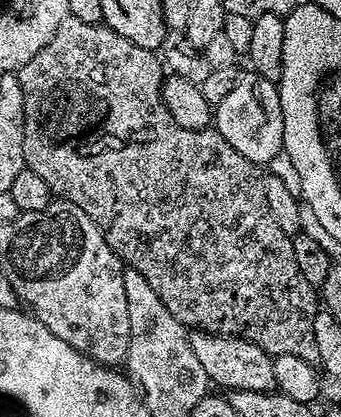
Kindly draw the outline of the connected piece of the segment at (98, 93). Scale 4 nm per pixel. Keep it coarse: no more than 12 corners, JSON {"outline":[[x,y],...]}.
{"outline":[[68,18],[23,157],[187,329],[318,362],[265,175]]}

